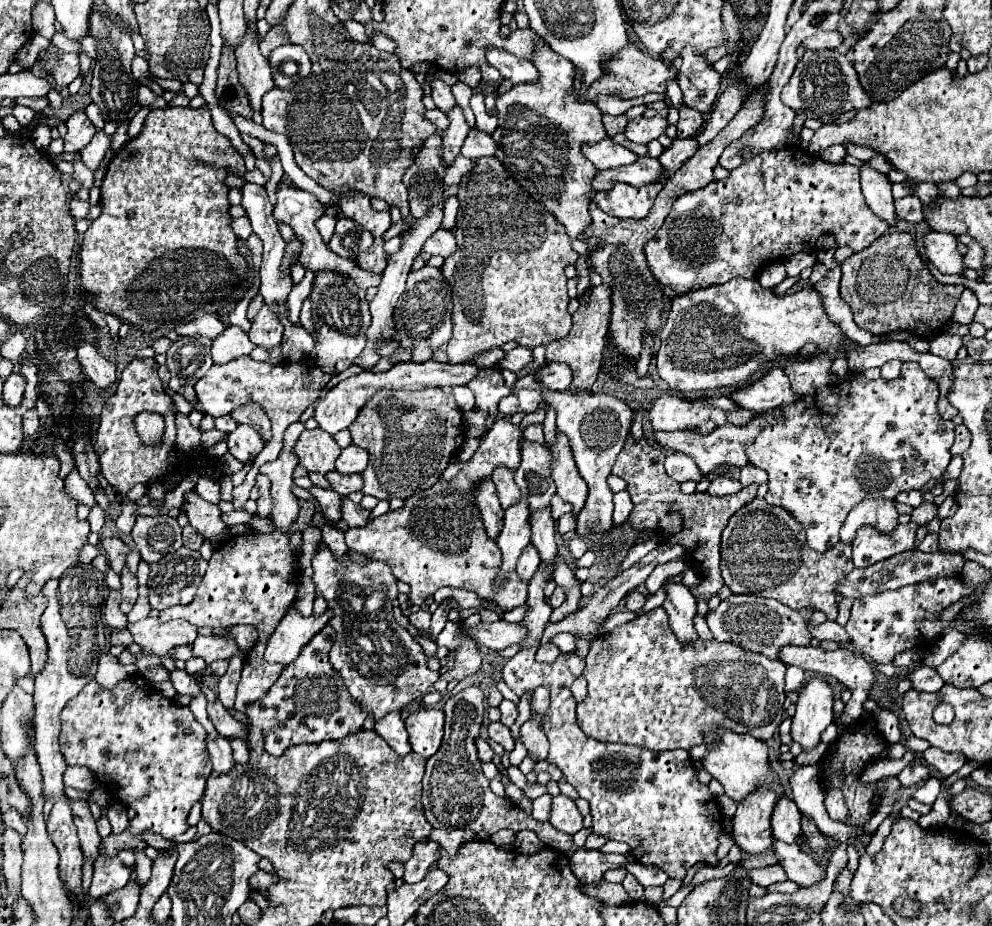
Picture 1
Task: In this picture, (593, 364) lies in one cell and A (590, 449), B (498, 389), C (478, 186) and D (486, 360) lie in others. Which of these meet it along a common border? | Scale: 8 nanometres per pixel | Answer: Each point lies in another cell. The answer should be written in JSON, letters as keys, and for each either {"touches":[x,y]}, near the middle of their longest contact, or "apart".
{"A":{"touches":[578,392]},"B":"apart","C":{"touches":[567,333]},"D":"apart"}

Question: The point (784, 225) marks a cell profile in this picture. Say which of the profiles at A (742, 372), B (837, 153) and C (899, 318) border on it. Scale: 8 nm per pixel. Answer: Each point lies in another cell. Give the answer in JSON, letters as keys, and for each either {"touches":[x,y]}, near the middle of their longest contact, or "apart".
{"A":{"touches":[719,283]},"B":{"touches":[829,161]},"C":{"touches":[872,242]}}

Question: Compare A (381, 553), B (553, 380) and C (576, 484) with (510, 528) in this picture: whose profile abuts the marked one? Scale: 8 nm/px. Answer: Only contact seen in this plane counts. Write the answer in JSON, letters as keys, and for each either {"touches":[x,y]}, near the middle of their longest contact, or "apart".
{"A":{"touches":[500,568]},"B":"apart","C":"apart"}

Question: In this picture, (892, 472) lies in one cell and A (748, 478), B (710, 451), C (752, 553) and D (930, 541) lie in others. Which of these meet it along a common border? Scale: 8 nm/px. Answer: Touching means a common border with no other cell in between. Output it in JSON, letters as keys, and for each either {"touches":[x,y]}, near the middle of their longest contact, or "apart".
{"A":{"touches":[760,469]},"B":{"touches":[758,433]},"C":{"touches":[799,526]},"D":"apart"}

